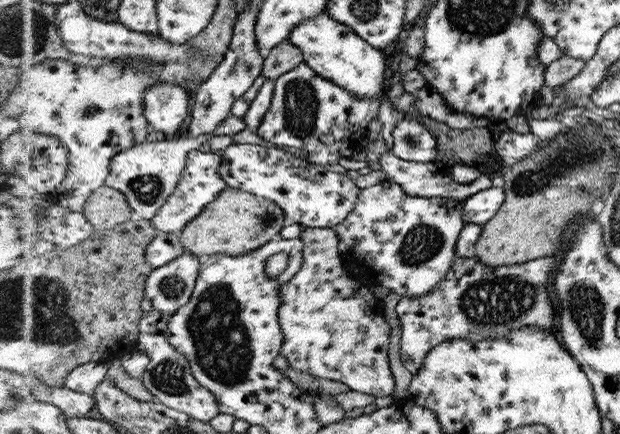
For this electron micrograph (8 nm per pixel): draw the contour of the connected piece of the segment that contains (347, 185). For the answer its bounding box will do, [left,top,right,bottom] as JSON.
[218,143,360,228]

